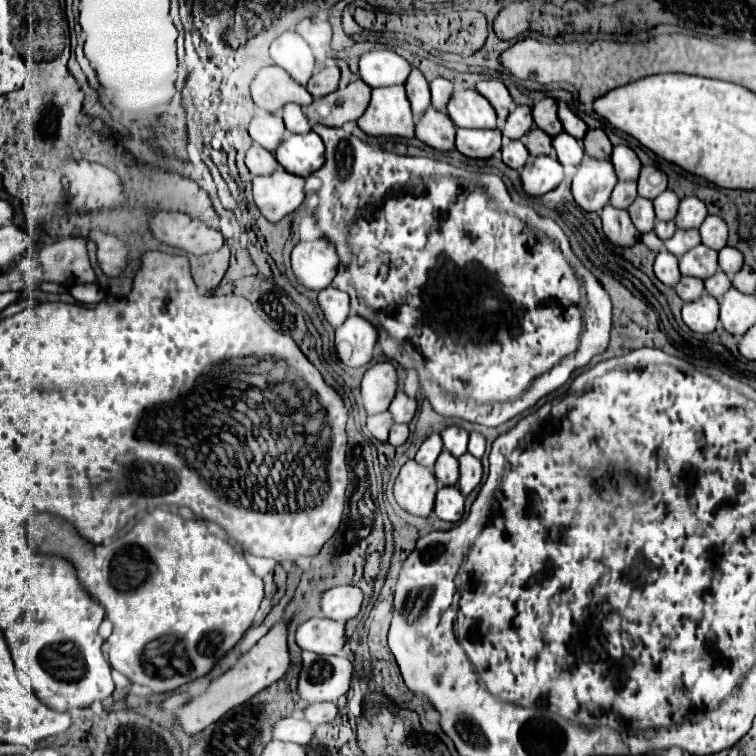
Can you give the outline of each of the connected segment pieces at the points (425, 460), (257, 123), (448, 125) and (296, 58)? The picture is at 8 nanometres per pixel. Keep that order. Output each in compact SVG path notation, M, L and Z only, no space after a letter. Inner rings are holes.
M431 434L419 448L417 456L415 456L415 462L417 464L423 464L425 468L433 468L435 460L439 458L443 450L443 442L441 442L441 436L439 434Z
M259 110L249 124L249 136L269 152L275 152L275 148L285 138L285 132L287 130L281 116L269 114L265 110Z
M429 108L415 124L415 138L435 150L451 150L455 146L455 124L435 108Z
M293 30L281 34L279 38L273 40L269 54L271 54L273 64L287 70L299 84L303 86L307 84L307 80L313 74L315 58L313 58L311 48L301 36L297 36Z

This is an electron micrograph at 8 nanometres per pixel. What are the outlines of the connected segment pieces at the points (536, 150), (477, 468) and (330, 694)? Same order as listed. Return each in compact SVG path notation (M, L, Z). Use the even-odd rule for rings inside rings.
M537 126L531 128L531 132L527 132L527 136L523 140L525 140L525 146L527 146L527 150L529 150L531 156L541 156L541 154L551 156L553 154L551 136L547 136L547 132L543 132Z
M469 452L459 458L459 482L457 488L463 496L469 496L481 482L481 460L473 458Z
M303 652L303 666L299 672L297 692L309 704L337 702L349 690L351 662L341 656L319 656Z

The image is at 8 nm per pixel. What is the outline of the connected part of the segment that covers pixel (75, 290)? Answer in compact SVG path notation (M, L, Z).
M77 284L71 288L71 296L81 304L97 304L105 298L97 284Z

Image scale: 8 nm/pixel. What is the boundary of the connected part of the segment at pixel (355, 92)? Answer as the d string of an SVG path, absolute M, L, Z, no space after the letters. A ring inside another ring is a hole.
M363 80L351 82L345 90L335 90L327 96L327 102L331 104L331 114L321 118L321 124L325 126L343 126L345 122L357 120L367 104L369 104L371 88Z

